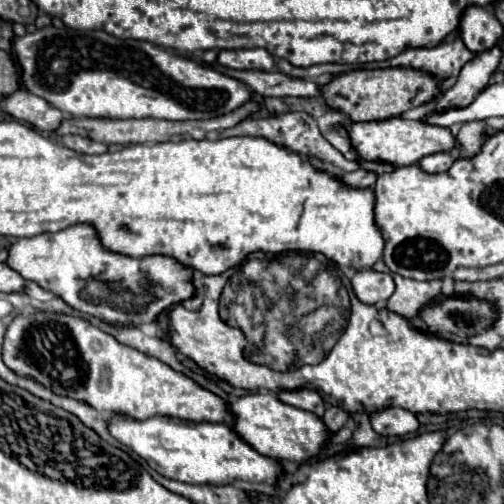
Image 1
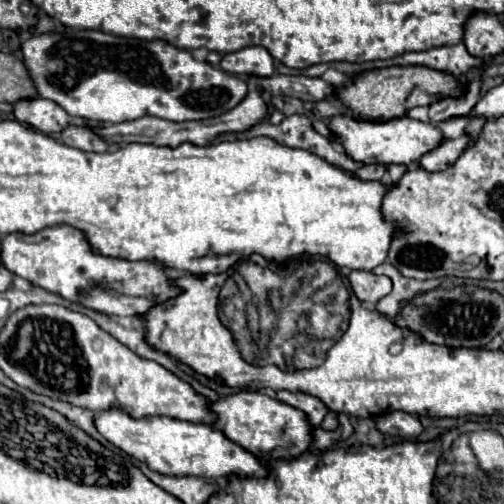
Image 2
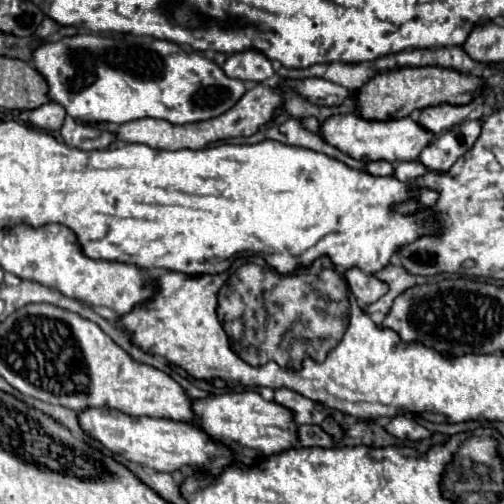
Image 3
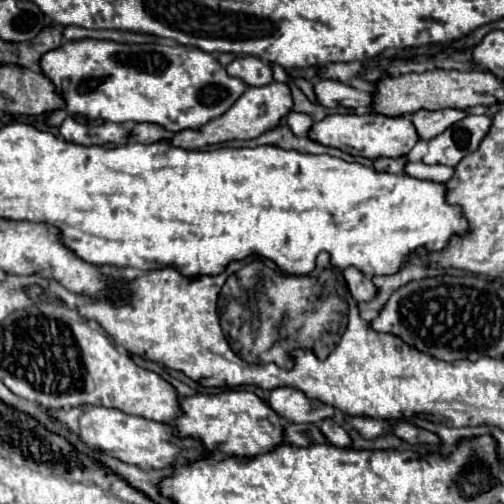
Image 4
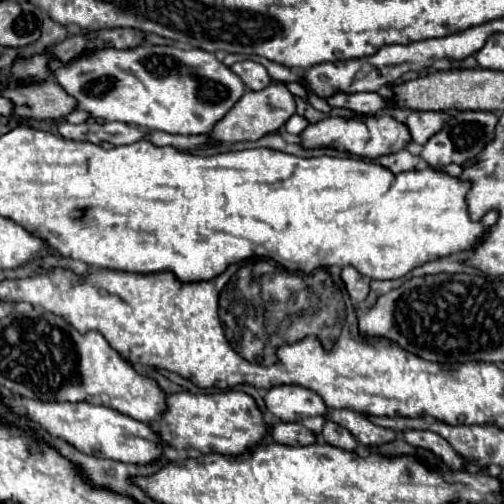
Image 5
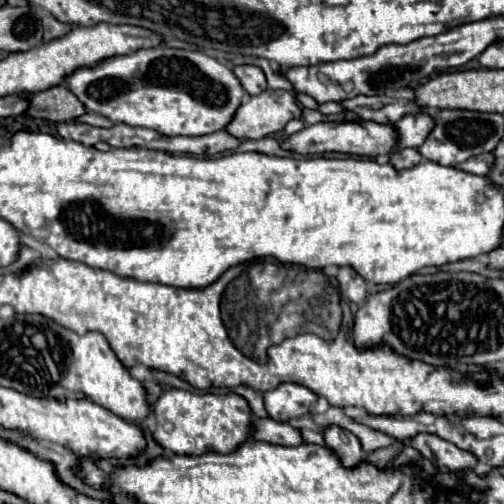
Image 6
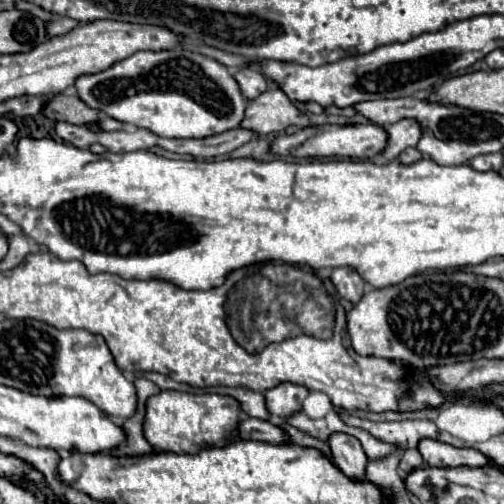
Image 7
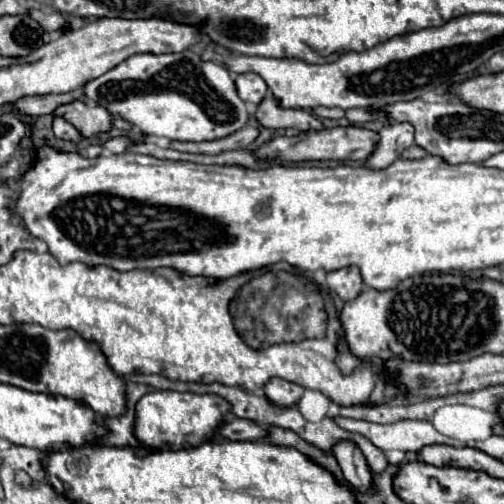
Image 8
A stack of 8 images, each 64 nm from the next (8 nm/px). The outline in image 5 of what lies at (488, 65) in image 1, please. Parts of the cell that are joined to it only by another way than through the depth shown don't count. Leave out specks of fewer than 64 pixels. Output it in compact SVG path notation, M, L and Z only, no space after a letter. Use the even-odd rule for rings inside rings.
M414 110L406 120L406 128L410 132L410 140L416 144L426 144L426 140L436 134L446 122L450 120L448 114L444 112L420 112Z

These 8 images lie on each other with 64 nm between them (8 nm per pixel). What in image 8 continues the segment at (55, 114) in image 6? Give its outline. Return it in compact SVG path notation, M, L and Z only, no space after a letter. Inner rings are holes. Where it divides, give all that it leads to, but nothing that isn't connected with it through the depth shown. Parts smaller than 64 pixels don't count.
M72 102L60 106L54 114L66 118L84 138L92 138L96 134L112 130L112 114L92 102Z

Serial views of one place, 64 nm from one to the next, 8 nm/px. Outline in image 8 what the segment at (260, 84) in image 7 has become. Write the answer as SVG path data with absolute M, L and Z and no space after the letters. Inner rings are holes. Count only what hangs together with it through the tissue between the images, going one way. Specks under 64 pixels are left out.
M254 72L236 76L236 88L238 88L240 98L250 104L260 104L260 100L264 100L264 96L268 96L266 82Z

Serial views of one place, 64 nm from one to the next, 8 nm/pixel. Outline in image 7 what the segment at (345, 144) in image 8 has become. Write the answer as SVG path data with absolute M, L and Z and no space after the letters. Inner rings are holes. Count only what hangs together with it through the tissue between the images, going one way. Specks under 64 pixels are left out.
M348 124L348 126L308 126L298 130L292 136L278 136L272 142L272 152L278 156L294 158L356 158L356 160L374 160L386 144L386 132L374 124Z

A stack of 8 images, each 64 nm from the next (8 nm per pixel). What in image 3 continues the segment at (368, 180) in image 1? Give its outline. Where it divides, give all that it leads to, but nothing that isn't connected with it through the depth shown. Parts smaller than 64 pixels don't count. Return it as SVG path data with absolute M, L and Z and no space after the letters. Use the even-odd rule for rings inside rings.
M376 160L376 162L370 162L366 166L366 172L374 174L374 176L392 176L394 174L394 166L386 160Z

